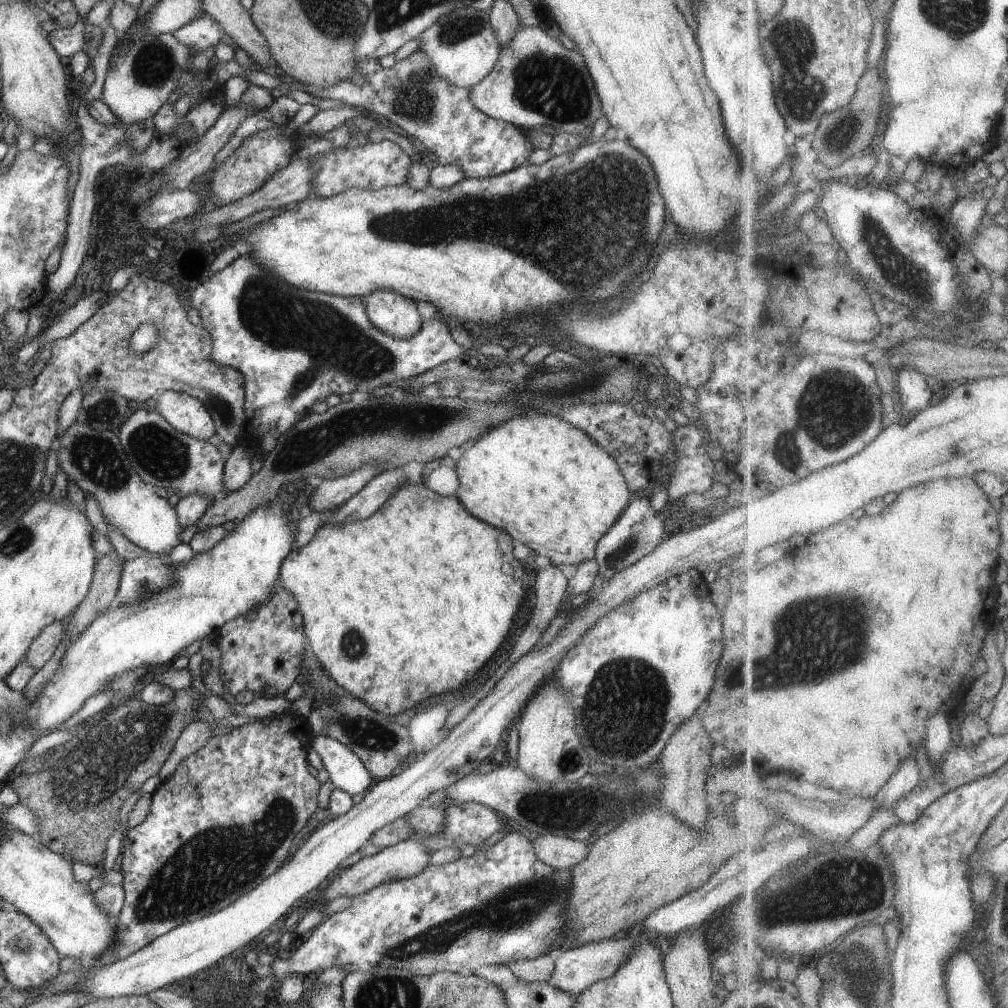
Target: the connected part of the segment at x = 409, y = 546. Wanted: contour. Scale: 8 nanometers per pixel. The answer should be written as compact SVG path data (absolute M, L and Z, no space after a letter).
M407 480L385 500L384 506L374 516L344 526L322 525L306 546L286 555L280 563L278 579L299 604L308 650L316 654L322 669L328 672L347 694L361 700L377 713L388 716L388 719L414 708L430 696L465 690L474 674L491 660L504 643L528 588L526 570L522 562L512 555L512 538L507 532L502 532L472 516L457 497L443 497L424 484L413 484Z

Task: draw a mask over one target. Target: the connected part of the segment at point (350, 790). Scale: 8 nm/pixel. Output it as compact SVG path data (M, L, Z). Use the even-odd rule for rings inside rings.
M316 735L311 742L311 747L320 756L323 768L326 769L330 782L336 789L353 796L364 795L370 788L373 776L348 745L330 737Z

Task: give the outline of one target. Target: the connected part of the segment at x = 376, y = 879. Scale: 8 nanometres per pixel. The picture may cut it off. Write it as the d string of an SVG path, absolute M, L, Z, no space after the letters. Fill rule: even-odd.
M409 838L397 842L395 845L382 849L375 855L364 857L355 864L338 871L325 885L313 895L309 895L298 904L299 913L303 913L304 909L312 909L318 903L330 903L339 896L348 896L351 899L358 895L366 894L371 888L379 884L409 879L422 873L426 866L430 864L432 855L420 843L411 841Z

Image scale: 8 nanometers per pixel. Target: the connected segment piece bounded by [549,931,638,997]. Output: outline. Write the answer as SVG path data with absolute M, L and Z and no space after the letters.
M634 931L619 940L608 939L562 950L562 952L558 953L555 969L549 983L564 992L578 997L579 994L582 994L595 982L609 979L629 958L637 938L638 931Z

